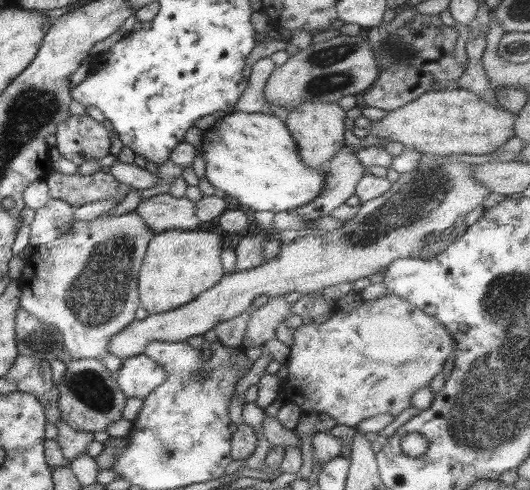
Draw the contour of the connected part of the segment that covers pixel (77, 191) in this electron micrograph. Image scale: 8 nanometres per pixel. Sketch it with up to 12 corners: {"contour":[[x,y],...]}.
{"contour":[[105,170],[89,175],[51,171],[44,178],[50,199],[74,208],[113,199],[131,187]]}

